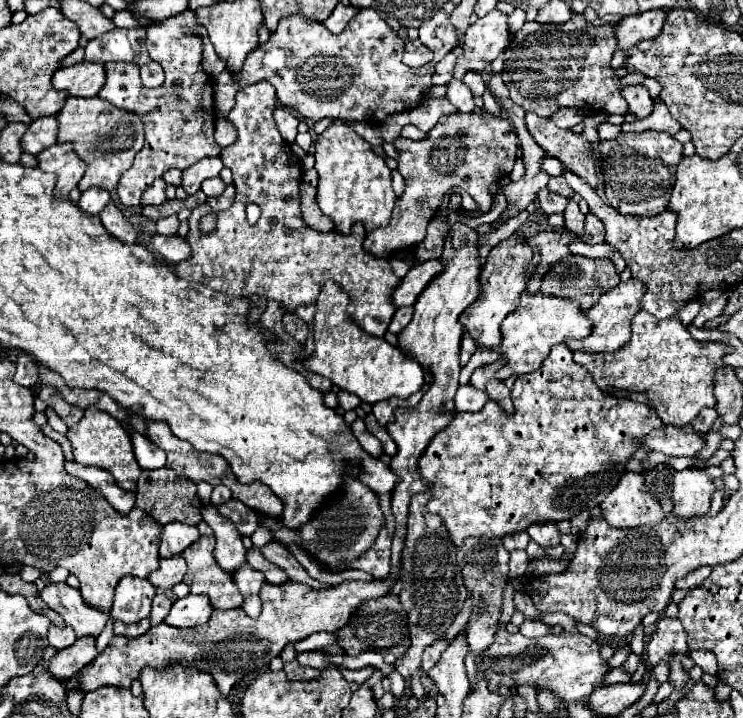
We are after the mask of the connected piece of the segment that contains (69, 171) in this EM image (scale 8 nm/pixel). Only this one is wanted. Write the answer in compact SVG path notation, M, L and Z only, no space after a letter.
M57 143L45 151L41 151L37 155L39 159L39 169L55 173L59 177L57 181L57 197L67 199L69 191L77 187L77 183L81 181L87 165L83 163L83 159L79 159L79 155L73 151L71 143Z

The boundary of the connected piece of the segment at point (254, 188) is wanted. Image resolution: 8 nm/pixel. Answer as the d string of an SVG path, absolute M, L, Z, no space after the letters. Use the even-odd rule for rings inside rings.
M269 81L239 89L237 103L227 117L237 127L239 137L221 151L223 165L233 173L233 185L237 189L235 203L227 211L217 213L215 231L209 235L199 229L199 221L203 215L211 213L211 207L201 205L193 209L187 237L193 255L177 263L175 273L187 281L217 287L217 291L239 289L227 287L229 279L239 279L243 281L241 289L251 289L251 293L275 299L289 311L295 311L301 303L317 301L325 279L333 279L349 293L349 313L361 329L369 335L383 337L395 311L393 303L389 303L389 295L393 287L401 283L401 277L393 273L389 259L377 259L363 249L365 231L363 235L341 235L337 231L319 233L311 231L301 219L299 183L303 165L275 127L275 99L275 87ZM249 203L261 207L261 217L255 225L249 225L245 219L245 207Z

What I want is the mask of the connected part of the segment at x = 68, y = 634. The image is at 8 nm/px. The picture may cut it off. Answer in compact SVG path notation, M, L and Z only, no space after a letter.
M51 625L51 629L49 629L49 643L51 643L51 647L57 649L57 651L69 647L75 639L77 639L77 637L75 637L75 631L73 631L71 627L59 629L59 627Z

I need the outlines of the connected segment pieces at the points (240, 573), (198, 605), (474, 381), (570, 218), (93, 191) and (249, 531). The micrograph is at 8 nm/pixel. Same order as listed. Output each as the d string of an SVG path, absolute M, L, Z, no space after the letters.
M245 561L245 565L237 567L233 577L235 577L235 585L239 587L239 591L243 595L243 609L247 611L247 615L257 617L261 613L259 589L265 583L265 577L261 575L261 571L253 569L247 561Z
M189 593L183 599L177 599L165 619L167 625L171 627L199 627L205 625L211 619L213 613L213 605L209 603L209 599L205 599L205 595L193 595Z
M495 361L493 365L483 365L483 367L475 369L475 373L471 375L471 385L485 391L489 383L495 383L495 381L497 381L497 379L495 379L495 371L499 371L501 367L505 367L505 363Z
M569 199L567 207L565 207L563 217L565 217L565 215L567 215L567 219L565 219L567 229L569 229L569 231L573 231L573 233L577 233L577 235L583 235L583 223L585 223L585 215L579 211L579 205L577 205L573 199Z
M91 187L89 191L85 191L85 193L81 195L81 201L79 201L77 205L79 205L83 211L91 213L91 215L99 215L99 211L109 203L109 199L111 199L109 191L99 189L99 187Z
M231 499L231 501L223 503L223 505L219 505L217 509L219 509L219 513L221 513L223 517L231 519L231 521L235 523L237 531L239 531L241 535L245 535L245 537L251 537L251 535L255 533L255 529L259 527L259 523L257 523L257 513L255 513L253 509L249 509L249 507L245 507L245 505L243 505L241 501L237 501L237 499Z

